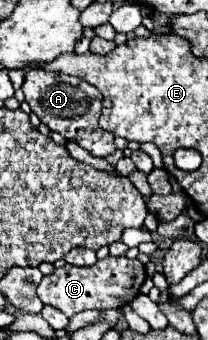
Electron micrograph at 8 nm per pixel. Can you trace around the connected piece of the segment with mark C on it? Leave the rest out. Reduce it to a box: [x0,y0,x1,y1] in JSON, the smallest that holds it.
[37,256,145,318]

